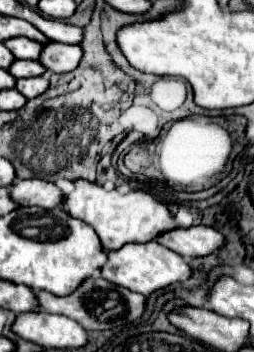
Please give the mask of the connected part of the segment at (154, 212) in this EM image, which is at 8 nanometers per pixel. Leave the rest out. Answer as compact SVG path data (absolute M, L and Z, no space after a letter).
M82 178L74 180L74 186L76 186L76 190L72 194L64 196L62 206L66 208L66 212L72 218L82 220L96 230L104 250L116 250L128 242L150 242L158 234L176 228L176 222L174 222L172 214L168 212L168 208L146 192L132 190L128 194L120 194L116 190L106 190L100 184L82 180Z

